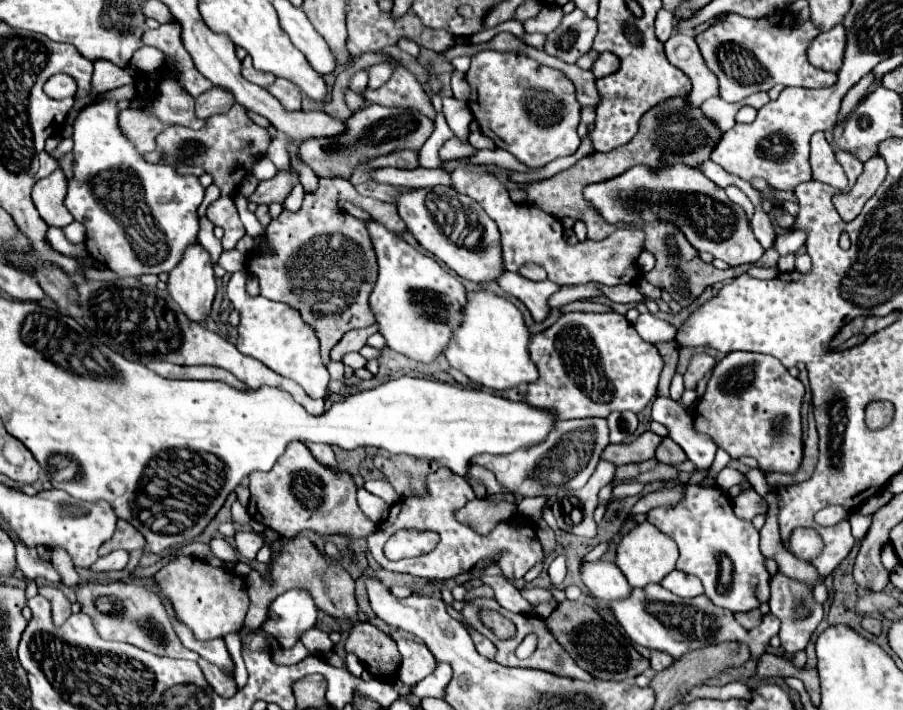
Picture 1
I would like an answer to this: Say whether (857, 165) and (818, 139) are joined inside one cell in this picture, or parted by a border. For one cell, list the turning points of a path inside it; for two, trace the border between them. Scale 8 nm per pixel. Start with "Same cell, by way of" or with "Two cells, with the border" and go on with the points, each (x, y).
Two cells, with the border (835, 153), (836, 161), (842, 166), (842, 169), (844, 170), (844, 173), (846, 174), (846, 177), (848, 179), (848, 189)

